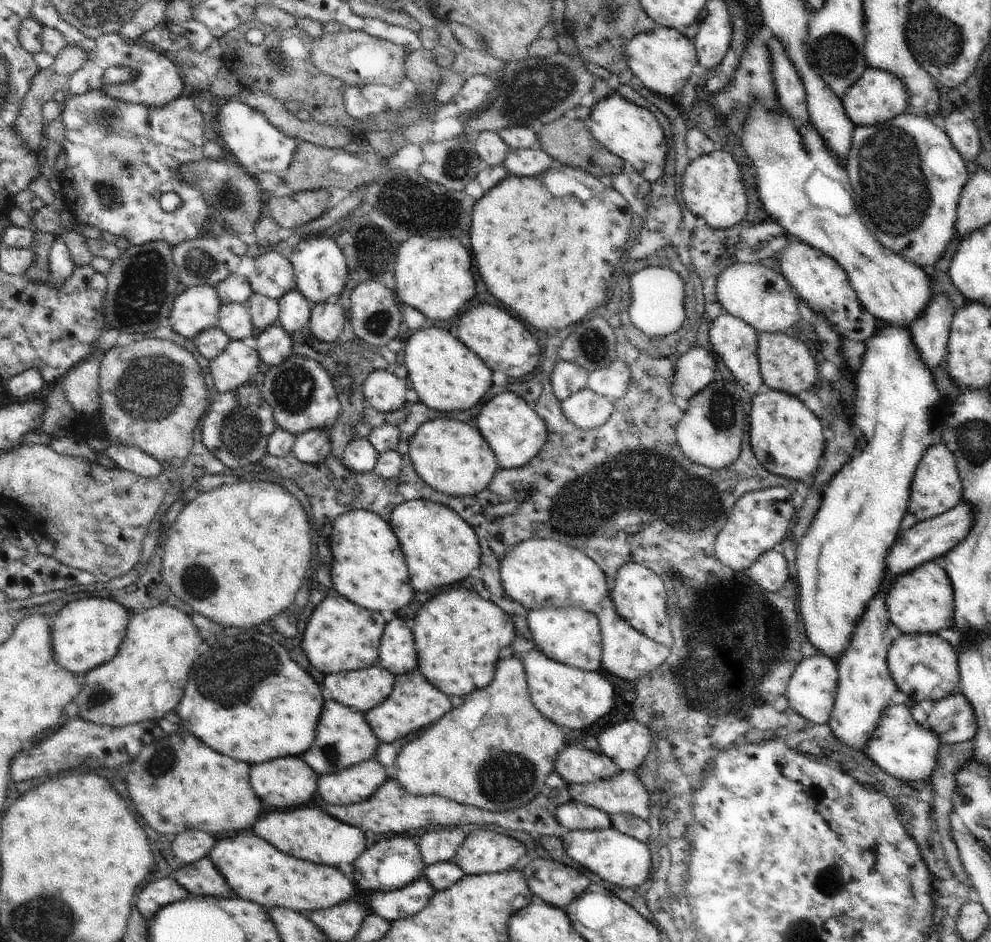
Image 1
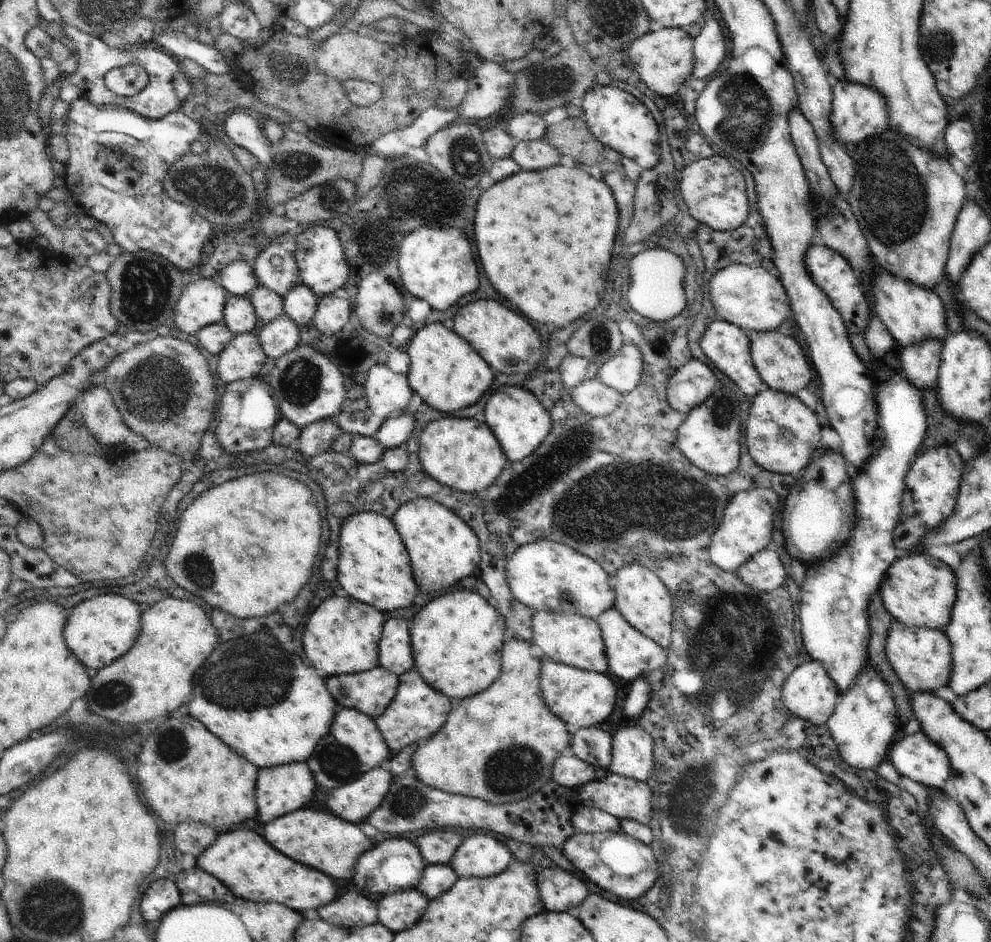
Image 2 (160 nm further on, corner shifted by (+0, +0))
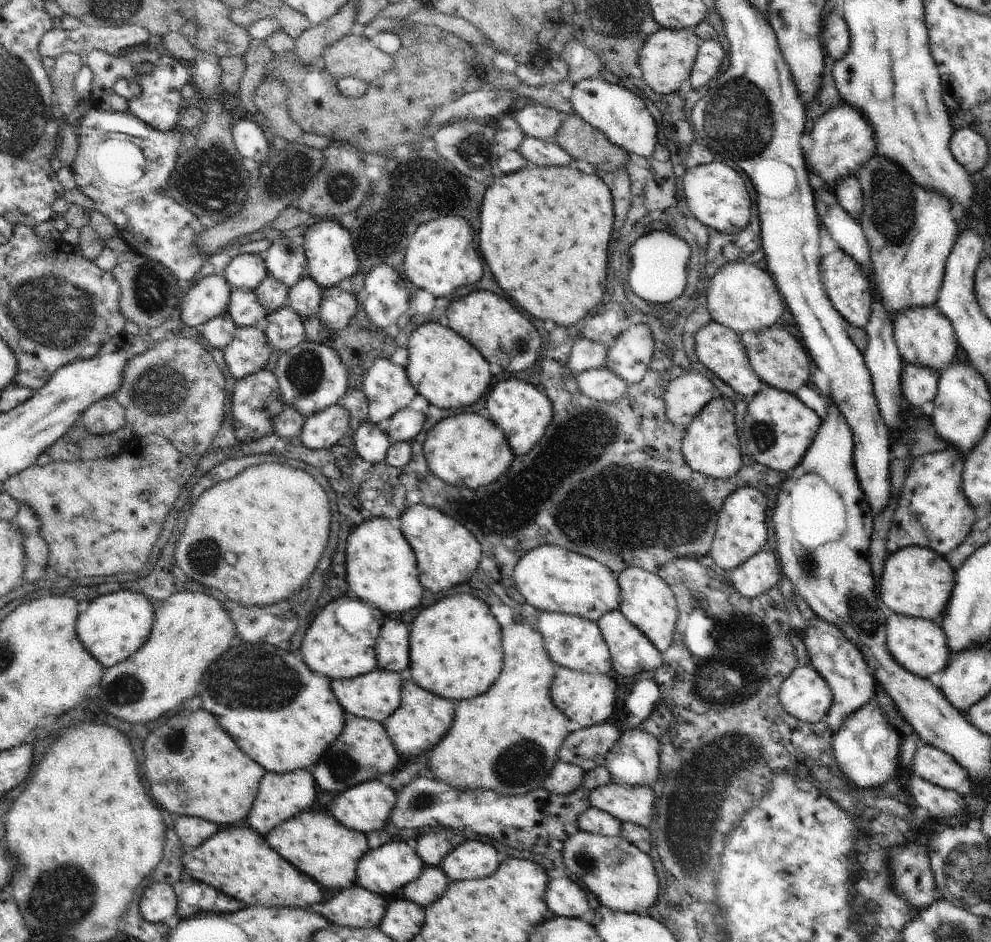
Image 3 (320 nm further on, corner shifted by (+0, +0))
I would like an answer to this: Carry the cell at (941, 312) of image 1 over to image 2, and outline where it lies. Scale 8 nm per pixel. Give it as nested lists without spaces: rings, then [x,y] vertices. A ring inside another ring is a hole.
[[[936,339],[910,345],[896,354],[899,359],[897,366],[916,388],[928,390],[939,375],[942,347]]]

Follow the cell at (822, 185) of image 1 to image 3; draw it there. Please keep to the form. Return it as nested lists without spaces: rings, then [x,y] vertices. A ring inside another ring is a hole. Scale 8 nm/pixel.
[[[938,308],[906,309],[898,313],[893,322],[893,337],[897,342],[900,356],[904,358],[904,365],[920,365],[928,367],[940,375],[956,360],[959,342],[947,316],[940,314]]]

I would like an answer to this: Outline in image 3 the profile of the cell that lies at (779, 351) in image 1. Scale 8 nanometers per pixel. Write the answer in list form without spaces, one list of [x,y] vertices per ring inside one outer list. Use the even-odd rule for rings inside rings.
[[[767,328],[755,332],[743,332],[740,335],[744,343],[750,364],[754,372],[770,387],[777,388],[795,394],[795,392],[806,385],[810,378],[810,362],[804,344],[792,334],[782,328]]]

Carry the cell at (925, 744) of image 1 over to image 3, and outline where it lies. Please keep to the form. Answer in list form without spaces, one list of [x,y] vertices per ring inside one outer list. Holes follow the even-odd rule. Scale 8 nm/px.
[[[922,744],[913,756],[911,770],[915,775],[942,788],[958,791],[968,782],[968,771],[950,753]]]

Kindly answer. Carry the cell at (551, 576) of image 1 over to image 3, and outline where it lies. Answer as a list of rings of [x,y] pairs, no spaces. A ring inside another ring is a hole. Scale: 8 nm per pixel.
[[[554,544],[530,549],[516,563],[512,580],[528,603],[549,613],[566,613],[597,621],[607,612],[618,609],[620,604],[621,588],[613,570],[592,557]]]

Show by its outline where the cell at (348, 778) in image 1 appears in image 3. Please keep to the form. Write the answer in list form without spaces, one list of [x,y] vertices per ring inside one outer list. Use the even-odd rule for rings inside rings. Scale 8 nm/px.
[[[380,780],[366,781],[338,793],[330,814],[346,828],[366,835],[384,830],[396,801],[397,793],[391,787]]]

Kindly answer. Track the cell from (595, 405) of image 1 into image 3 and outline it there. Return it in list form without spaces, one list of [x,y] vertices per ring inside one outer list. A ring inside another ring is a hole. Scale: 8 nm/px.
[[[605,365],[581,372],[577,377],[578,388],[591,399],[614,402],[624,396],[629,384]]]

